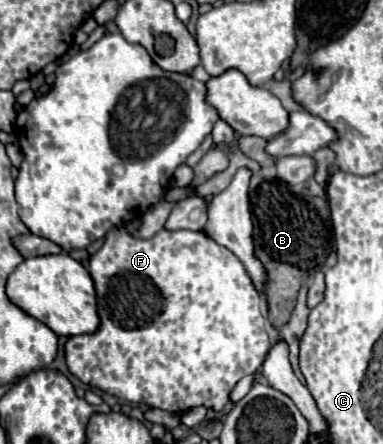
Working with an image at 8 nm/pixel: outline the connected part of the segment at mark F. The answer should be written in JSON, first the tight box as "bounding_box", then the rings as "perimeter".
{"bounding_box":[66,228,270,414],"perimeter":[[[114,228],[106,234],[102,248],[90,258],[90,276],[96,284],[102,326],[94,334],[70,336],[66,342],[66,364],[84,384],[172,414],[194,406],[220,412],[234,384],[260,370],[270,348],[268,322],[260,308],[262,298],[244,264],[204,232],[160,230],[150,240],[136,240],[126,228]]]}

